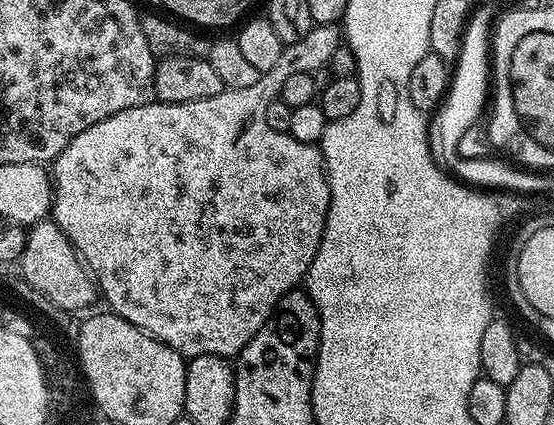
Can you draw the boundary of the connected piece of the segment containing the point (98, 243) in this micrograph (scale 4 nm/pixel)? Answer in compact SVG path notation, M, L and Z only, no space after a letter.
M315 24L301 40L285 44L273 68L261 72L260 79L254 81L254 85L249 85L247 89L225 89L222 93L206 97L202 101L153 101L141 107L126 109L122 113L114 113L90 125L82 133L78 133L78 137L74 137L70 145L66 145L66 149L62 149L62 153L50 167L54 192L50 215L60 226L62 233L66 233L66 237L71 239L77 255L84 260L84 265L88 268L99 294L108 302L107 310L111 314L130 321L130 325L142 329L147 335L153 335L179 355L235 357L254 337L254 333L262 329L262 325L270 317L274 305L278 305L281 297L301 286L322 241L326 213L330 209L330 185L328 175L324 172L324 154L320 152L319 146L298 141L288 132L276 132L267 124L267 107L279 98L287 78L294 77L297 73L311 74L314 69L327 66L341 44L342 31L337 24Z

